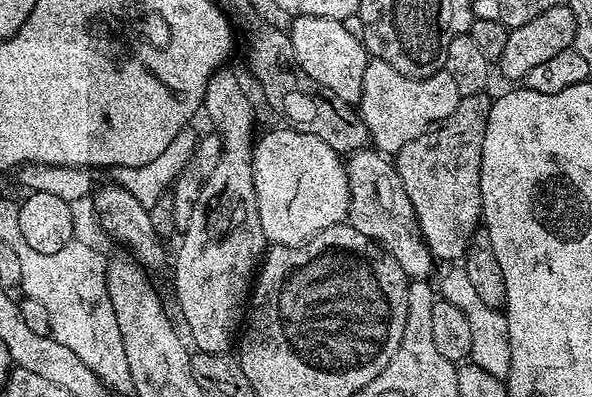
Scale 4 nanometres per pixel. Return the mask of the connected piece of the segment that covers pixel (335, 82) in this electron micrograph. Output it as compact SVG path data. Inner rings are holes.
M299 16L292 23L293 25L288 25L287 31L297 67L303 69L316 82L318 88L331 90L331 94L338 96L345 104L356 105L361 98L365 67L370 62L367 49L358 33L348 32L342 21L318 16Z

